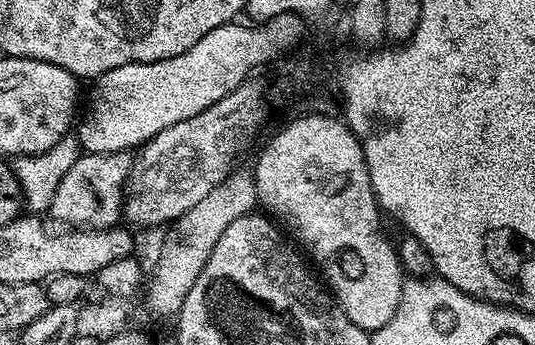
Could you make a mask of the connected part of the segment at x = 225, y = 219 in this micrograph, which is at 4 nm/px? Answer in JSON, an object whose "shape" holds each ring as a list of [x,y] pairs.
{"shape":[[[236,170],[201,203],[176,220],[172,228],[174,230],[164,246],[159,247],[158,266],[152,271],[153,280],[146,294],[148,306],[156,317],[171,319],[179,314],[186,293],[190,292],[194,282],[201,275],[214,245],[218,244],[219,237],[238,216],[251,213],[257,204],[255,177],[249,171],[246,173]]]}

